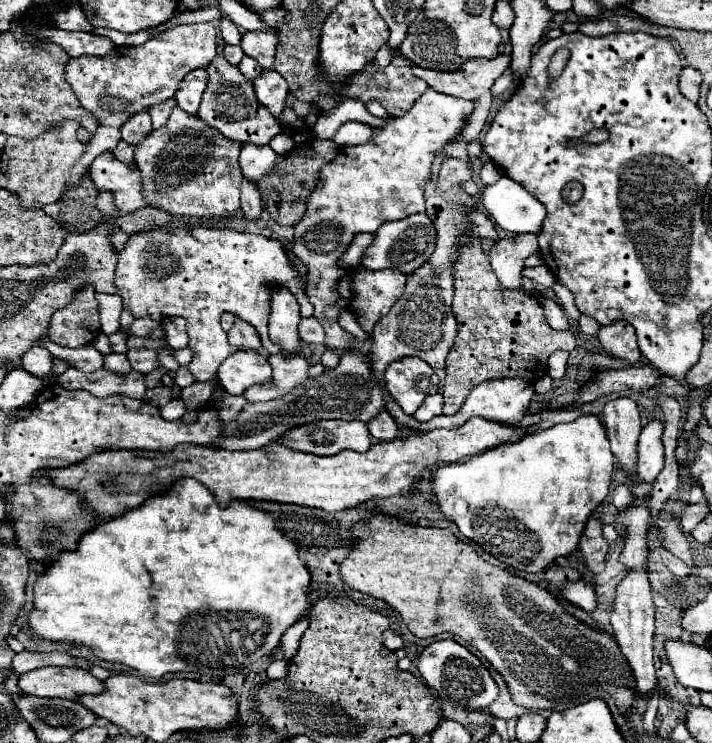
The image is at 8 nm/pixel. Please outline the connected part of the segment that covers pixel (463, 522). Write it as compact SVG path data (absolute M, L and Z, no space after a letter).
M584 415L572 423L560 423L526 435L524 441L494 447L464 463L438 467L432 483L440 511L458 525L464 537L478 543L486 553L512 569L540 573L558 557L568 557L578 549L588 517L610 491L612 473L614 455L610 451L606 429L596 415Z

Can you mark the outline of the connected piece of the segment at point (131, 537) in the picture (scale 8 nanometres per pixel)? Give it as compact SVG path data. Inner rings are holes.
M180 479L160 497L148 499L144 505L126 511L122 517L100 523L100 527L86 533L78 545L80 549L72 553L62 553L60 559L54 561L52 567L46 567L44 573L38 577L34 585L34 609L30 611L32 631L50 641L84 643L94 651L98 659L128 665L150 679L160 679L162 675L174 671L194 671L200 675L218 675L218 677L240 673L248 665L256 663L260 657L268 655L278 645L280 641L278 637L282 637L282 633L290 625L294 625L300 617L304 617L310 607L310 573L302 563L302 559L298 557L300 545L284 537L276 529L274 517L266 511L260 511L244 501L232 501L230 507L226 509L218 507L210 491L206 491L206 487L202 487L202 483L198 483L196 479Z

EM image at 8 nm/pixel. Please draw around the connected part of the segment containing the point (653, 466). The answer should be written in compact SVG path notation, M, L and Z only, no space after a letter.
M650 421L638 439L638 461L644 461L644 473L650 473L650 481L656 479L656 475L664 467L664 447L660 441L664 425L660 421Z

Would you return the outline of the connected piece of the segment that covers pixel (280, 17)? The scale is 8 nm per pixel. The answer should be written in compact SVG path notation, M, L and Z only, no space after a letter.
M276 9L276 11L262 11L260 13L260 19L262 19L262 23L266 23L268 27L278 27L284 19L288 17L288 13L284 11L284 9Z

